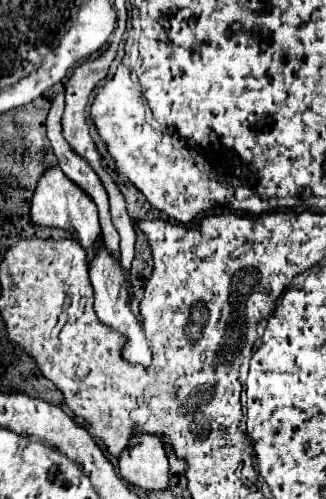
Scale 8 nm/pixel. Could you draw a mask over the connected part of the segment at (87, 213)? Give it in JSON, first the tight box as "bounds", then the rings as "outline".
{"bounds":[30,167,102,263],"outline":[[[58,167],[48,169],[42,175],[42,179],[38,181],[38,187],[36,187],[36,193],[32,199],[30,219],[38,227],[52,227],[52,229],[70,231],[72,237],[84,247],[86,261],[90,263],[94,259],[96,243],[102,233],[100,223],[98,223],[98,211],[96,211],[92,199],[88,195],[82,195],[82,191],[78,191],[78,187],[74,187],[74,183],[70,183],[70,179],[66,179],[66,175],[62,175],[62,171],[58,171]]]}

